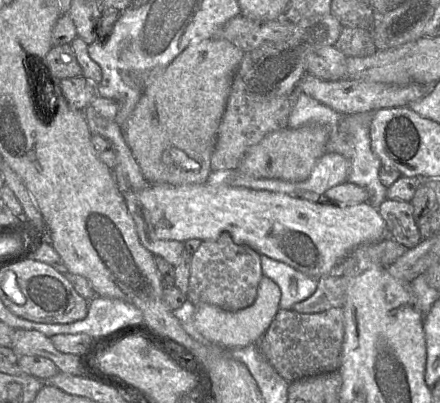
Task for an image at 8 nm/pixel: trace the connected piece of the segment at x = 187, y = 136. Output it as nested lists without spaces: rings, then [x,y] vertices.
[[[208,38],[189,45],[164,68],[123,72],[124,82],[139,85],[142,93],[130,116],[120,126],[150,184],[207,183],[212,172],[211,156],[218,128],[243,55],[240,48],[225,39]]]

